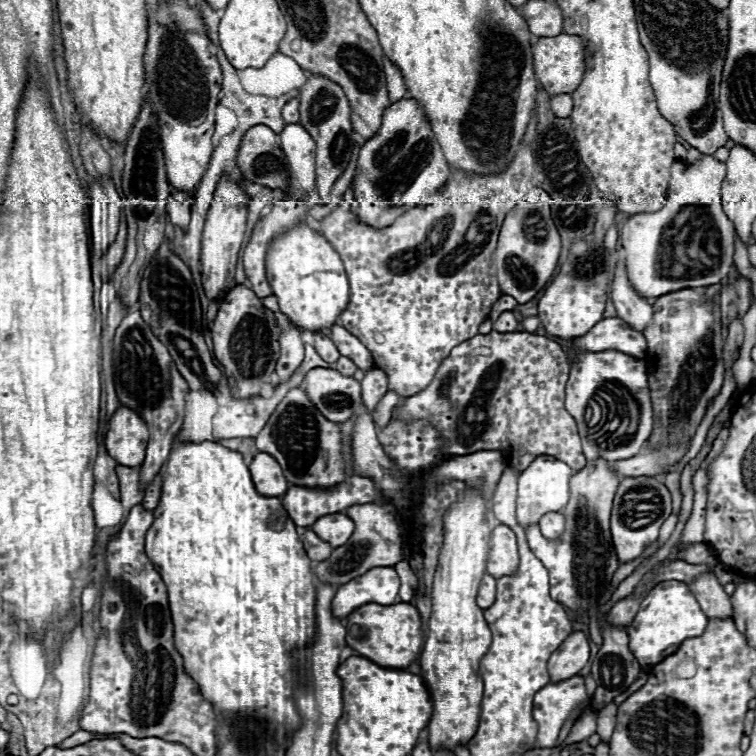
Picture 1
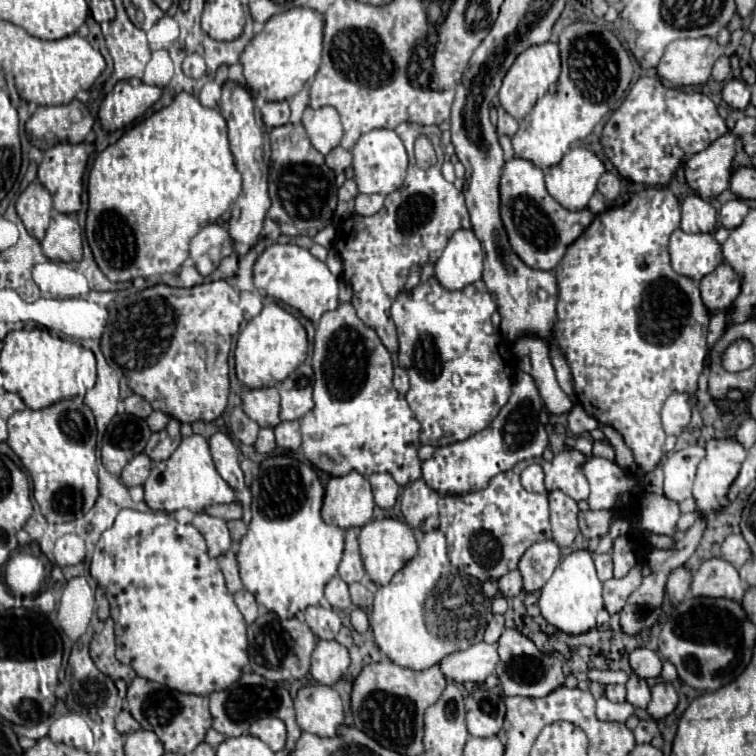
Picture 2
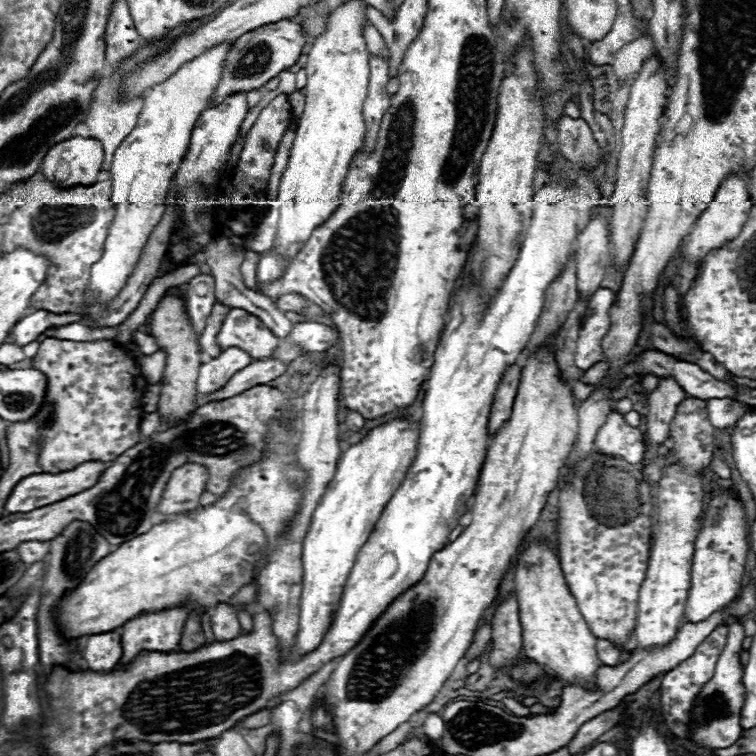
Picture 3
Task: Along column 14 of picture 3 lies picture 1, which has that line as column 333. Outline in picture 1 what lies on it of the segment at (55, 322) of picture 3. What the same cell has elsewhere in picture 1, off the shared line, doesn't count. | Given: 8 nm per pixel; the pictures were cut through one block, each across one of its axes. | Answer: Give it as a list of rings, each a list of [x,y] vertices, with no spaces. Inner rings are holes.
[[[334,324],[334,326],[330,328],[330,338],[334,340],[338,352],[340,352],[342,356],[350,358],[360,370],[364,370],[364,372],[366,372],[366,370],[372,370],[372,366],[374,366],[372,354],[370,354],[370,352],[366,350],[366,346],[364,346],[358,338],[354,338],[348,330],[344,330],[342,326]]]

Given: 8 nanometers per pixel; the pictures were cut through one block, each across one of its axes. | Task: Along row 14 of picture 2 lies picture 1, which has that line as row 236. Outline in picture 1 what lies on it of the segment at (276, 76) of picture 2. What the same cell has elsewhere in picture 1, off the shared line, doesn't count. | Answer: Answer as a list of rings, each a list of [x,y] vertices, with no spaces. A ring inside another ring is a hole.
[[[306,222],[294,226],[294,230],[286,230],[286,234],[278,234],[278,238],[270,242],[270,250],[266,252],[266,278],[278,298],[282,314],[298,328],[312,332],[330,328],[348,306],[350,288],[340,256],[326,238],[314,232]]]

